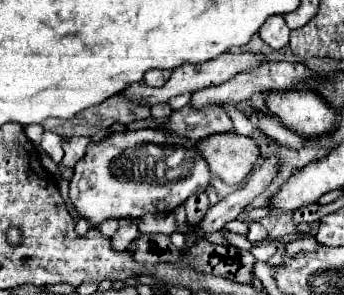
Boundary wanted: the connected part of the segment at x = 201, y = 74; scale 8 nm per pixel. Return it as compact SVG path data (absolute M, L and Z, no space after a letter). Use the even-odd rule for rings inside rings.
M223 53L223 55L215 57L215 59L205 61L205 63L199 63L199 65L181 65L179 69L173 71L171 81L167 81L167 85L163 85L163 87L159 87L159 89L155 89L155 87L145 87L143 83L133 85L131 89L127 89L127 97L143 97L143 101L147 101L147 105L165 103L165 101L169 101L169 99L175 97L175 95L183 95L183 93L189 93L189 91L193 93L193 91L199 91L199 89L205 89L205 87L221 85L221 83L225 83L227 79L235 77L237 73L257 67L259 63L265 63L261 55L251 55L251 53L243 53L243 55Z

